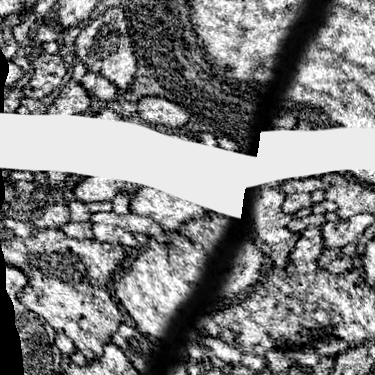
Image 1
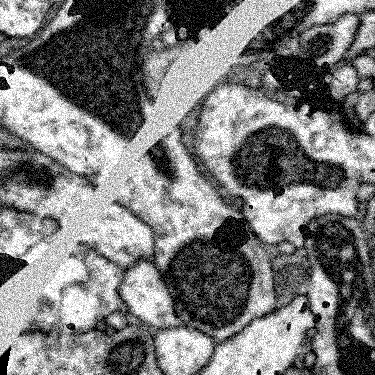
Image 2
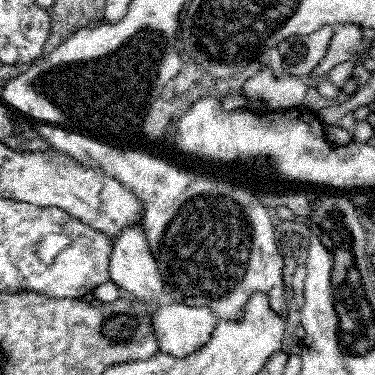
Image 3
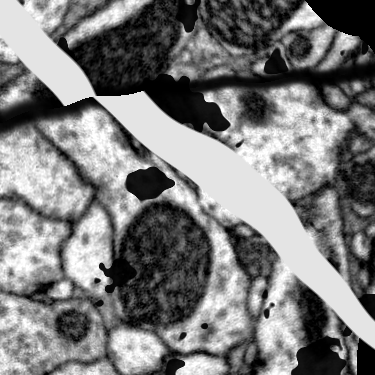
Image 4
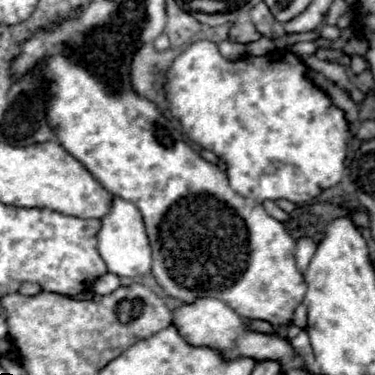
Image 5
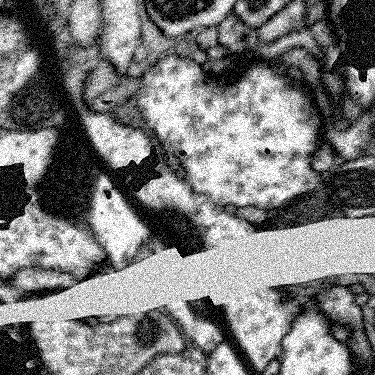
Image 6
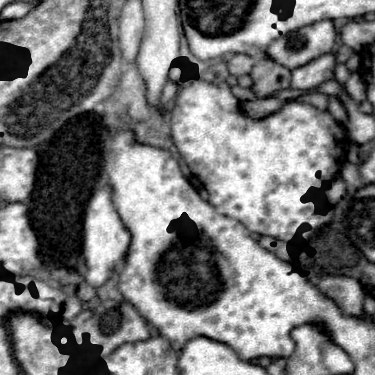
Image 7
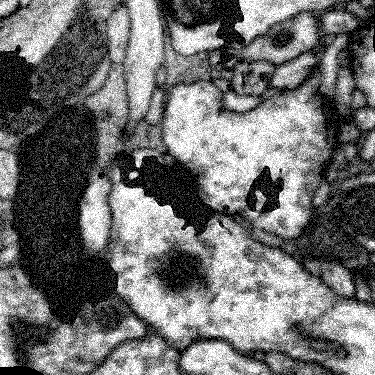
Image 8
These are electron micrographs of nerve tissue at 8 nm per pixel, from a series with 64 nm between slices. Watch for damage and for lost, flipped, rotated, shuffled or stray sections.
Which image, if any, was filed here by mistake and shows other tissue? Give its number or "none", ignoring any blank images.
1

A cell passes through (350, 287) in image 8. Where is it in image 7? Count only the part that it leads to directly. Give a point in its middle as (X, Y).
(347, 293)

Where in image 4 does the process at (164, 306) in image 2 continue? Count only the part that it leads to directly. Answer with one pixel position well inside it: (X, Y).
(88, 259)

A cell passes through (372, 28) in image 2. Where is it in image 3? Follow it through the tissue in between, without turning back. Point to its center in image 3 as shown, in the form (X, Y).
(347, 40)

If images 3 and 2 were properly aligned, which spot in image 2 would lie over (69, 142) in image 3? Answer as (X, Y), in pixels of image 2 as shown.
(51, 144)

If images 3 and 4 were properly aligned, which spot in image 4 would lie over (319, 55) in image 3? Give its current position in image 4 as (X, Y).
(325, 49)

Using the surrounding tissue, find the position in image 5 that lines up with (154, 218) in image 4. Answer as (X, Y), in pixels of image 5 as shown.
(184, 208)

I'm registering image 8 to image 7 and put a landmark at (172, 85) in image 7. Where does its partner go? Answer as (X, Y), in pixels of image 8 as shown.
(160, 80)

